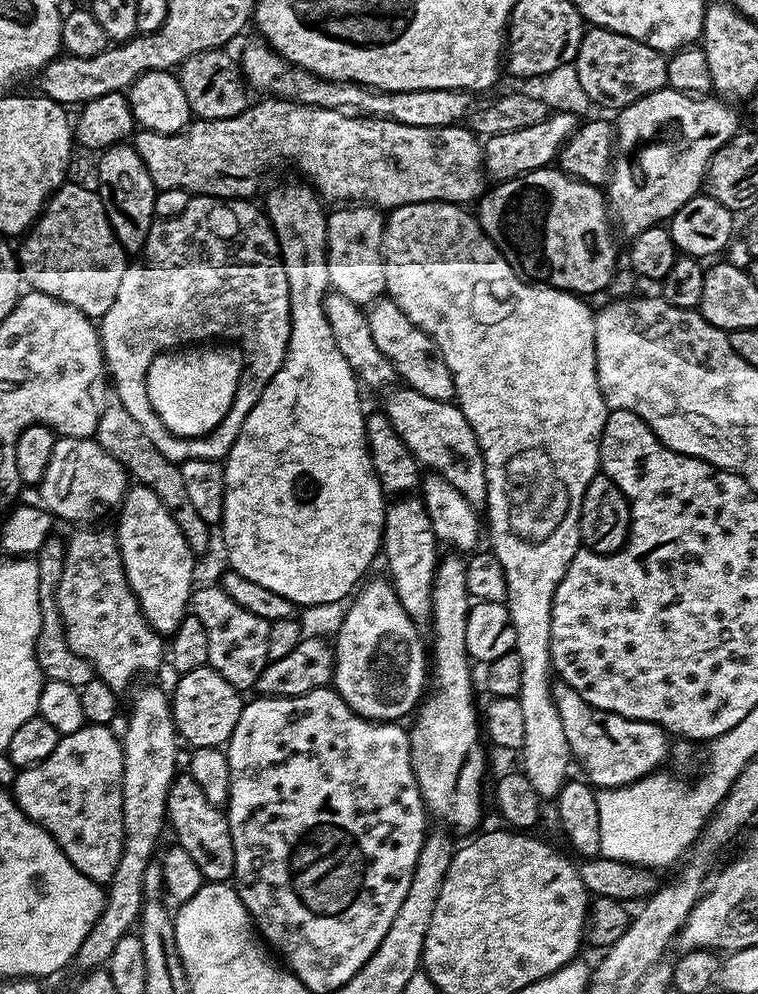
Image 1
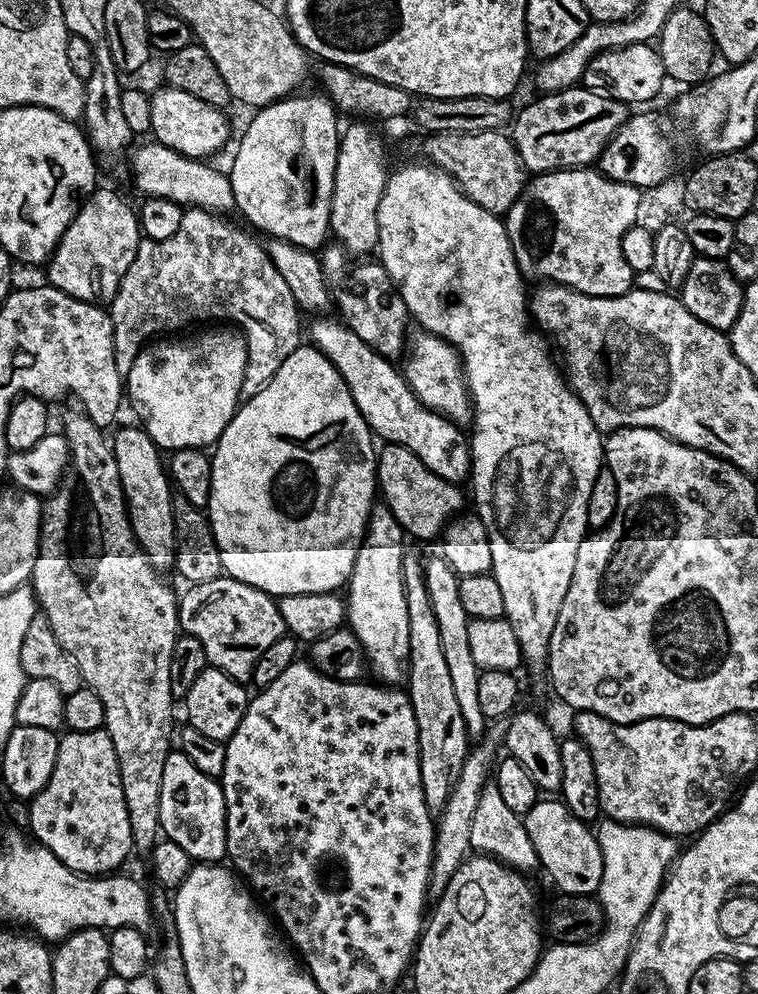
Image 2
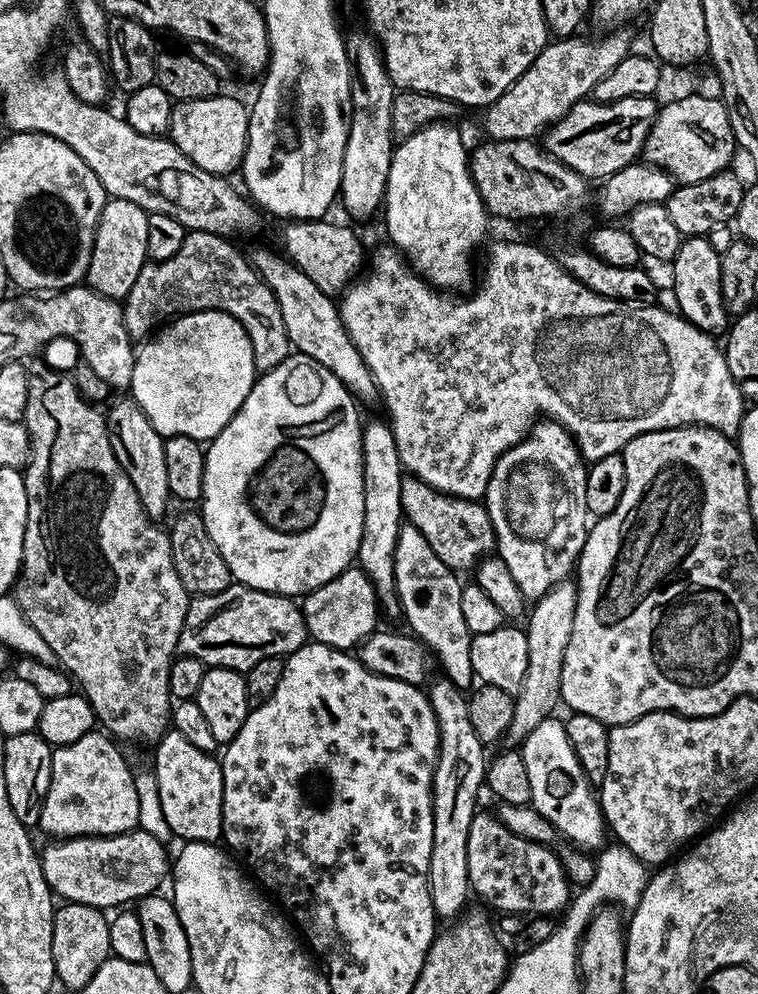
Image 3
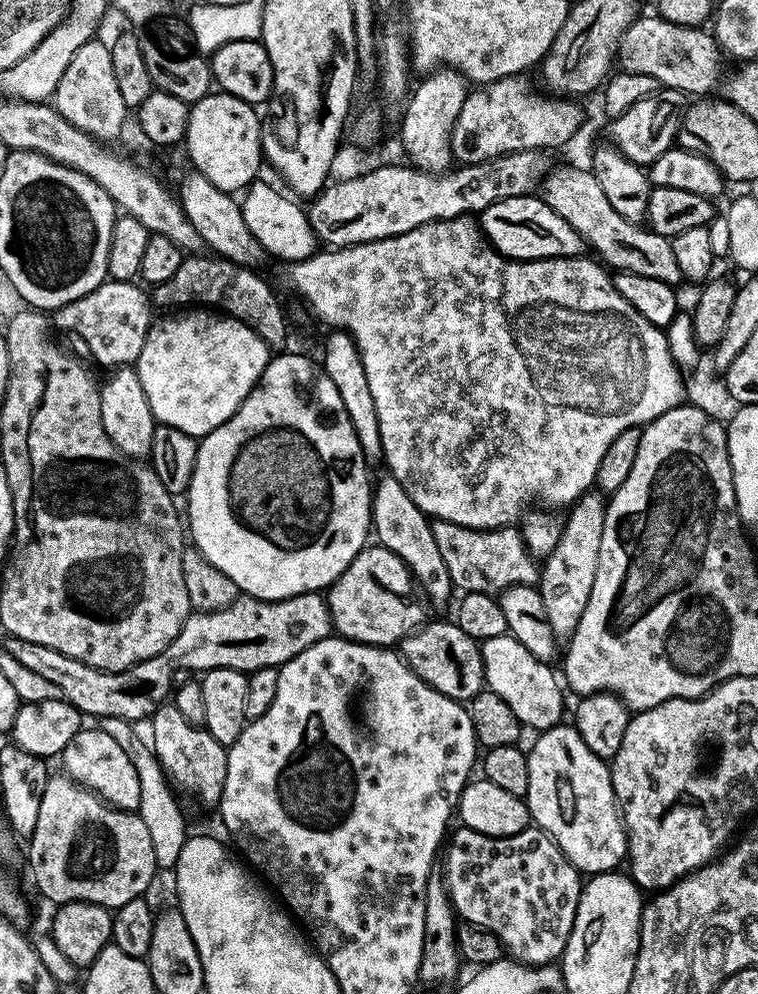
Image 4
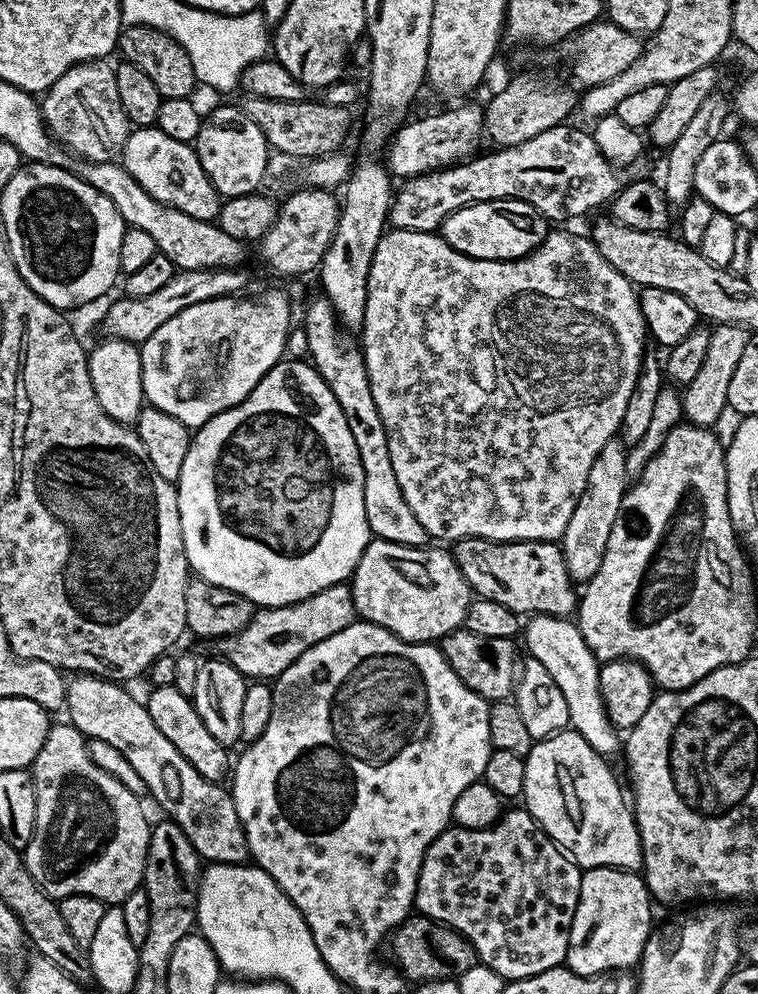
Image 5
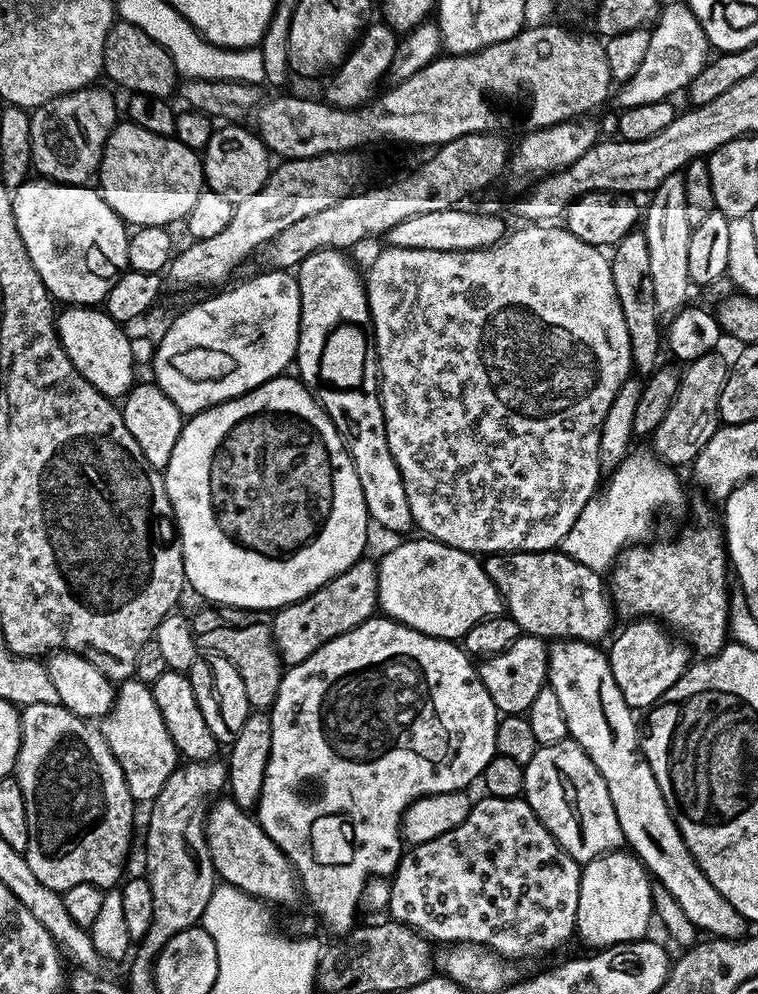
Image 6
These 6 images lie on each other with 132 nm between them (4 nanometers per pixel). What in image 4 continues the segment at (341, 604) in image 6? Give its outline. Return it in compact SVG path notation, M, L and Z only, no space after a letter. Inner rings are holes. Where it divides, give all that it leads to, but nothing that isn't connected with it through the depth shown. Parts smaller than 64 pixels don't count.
M307 592L285 600L260 600L256 596L241 595L233 604L222 610L192 612L186 618L182 630L174 638L174 642L170 642L170 646L166 646L162 654L154 658L146 658L125 671L106 672L100 668L86 666L84 662L69 658L58 650L42 646L41 643L26 642L25 639L7 637L2 648L16 658L22 666L29 667L34 674L39 674L42 678L49 679L54 686L58 686L63 699L79 709L81 715L87 717L90 715L92 718L116 717L139 722L138 720L147 721L151 718L160 709L161 704L169 699L174 688L172 682L174 670L187 668L189 673L203 674L212 668L229 668L247 674L259 668L279 668L290 658L302 654L302 650L314 646L314 642L322 642L333 635L333 632L328 602L320 592Z

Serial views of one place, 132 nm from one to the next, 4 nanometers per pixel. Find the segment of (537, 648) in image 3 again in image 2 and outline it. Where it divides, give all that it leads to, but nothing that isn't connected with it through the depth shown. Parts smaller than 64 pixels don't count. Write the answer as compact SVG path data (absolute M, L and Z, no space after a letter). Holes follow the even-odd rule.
M480 744L471 749L462 766L462 774L446 802L446 806L438 813L435 821L436 840L432 844L432 869L428 875L428 895L438 898L446 890L450 878L464 864L472 852L470 846L470 826L474 823L474 810L478 806L478 798L482 795L484 785L489 783L497 763L496 748L492 744Z

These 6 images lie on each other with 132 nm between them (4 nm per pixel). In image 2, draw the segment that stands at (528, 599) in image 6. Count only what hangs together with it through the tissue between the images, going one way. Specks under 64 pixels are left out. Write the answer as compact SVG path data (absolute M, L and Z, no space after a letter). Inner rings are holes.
M385 443L383 447L384 449L381 447L376 454L376 487L379 499L388 507L390 514L394 514L394 518L398 518L402 530L411 539L413 536L416 540L434 539L433 541L435 541L448 527L449 520L463 509L460 508L464 504L461 489L449 480L438 478L438 474L434 474L434 470L430 470L426 466L426 462L422 462L422 458L418 458L418 454L414 454L406 446Z

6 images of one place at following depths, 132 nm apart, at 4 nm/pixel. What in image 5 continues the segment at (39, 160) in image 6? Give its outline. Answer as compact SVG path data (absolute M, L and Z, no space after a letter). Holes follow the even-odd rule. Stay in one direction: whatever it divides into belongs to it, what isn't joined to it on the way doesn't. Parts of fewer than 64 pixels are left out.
M107 59L87 60L76 64L43 93L40 113L53 140L71 150L84 162L97 164L115 161L124 151L130 125L118 102L118 86L114 83L115 67Z

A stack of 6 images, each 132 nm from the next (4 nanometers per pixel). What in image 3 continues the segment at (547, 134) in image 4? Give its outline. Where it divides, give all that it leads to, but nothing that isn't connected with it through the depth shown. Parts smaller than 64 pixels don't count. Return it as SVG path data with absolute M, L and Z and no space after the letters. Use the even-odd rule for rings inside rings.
M624 26L617 27L615 30L605 31L604 36L597 40L587 40L581 34L573 34L567 38L556 38L549 42L544 49L534 58L534 62L517 80L508 87L506 94L502 98L495 100L488 105L484 116L484 128L488 131L487 135L494 140L530 140L539 137L541 133L558 123L569 110L580 100L587 100L591 97L594 86L622 62L633 51L632 36L628 33L629 29Z

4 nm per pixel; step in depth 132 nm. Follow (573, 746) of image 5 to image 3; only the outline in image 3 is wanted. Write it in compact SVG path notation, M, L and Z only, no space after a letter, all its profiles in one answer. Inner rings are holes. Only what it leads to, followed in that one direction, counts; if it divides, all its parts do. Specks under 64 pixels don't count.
M556 719L538 722L538 726L530 730L522 745L526 770L530 773L531 807L536 808L542 818L551 822L561 837L573 840L577 849L599 849L605 843L604 836L606 837L600 801L593 785L588 783L582 766L578 766L578 758L570 746L570 738L566 738L564 720Z

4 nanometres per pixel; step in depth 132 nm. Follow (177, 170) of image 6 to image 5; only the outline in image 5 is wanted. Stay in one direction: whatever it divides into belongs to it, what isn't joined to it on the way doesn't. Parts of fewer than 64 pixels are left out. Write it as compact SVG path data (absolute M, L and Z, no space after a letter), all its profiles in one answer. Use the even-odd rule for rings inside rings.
M140 126L129 131L122 163L127 172L140 183L142 190L146 190L146 194L158 202L182 210L190 214L190 218L215 221L219 217L222 197L210 182L206 170L202 170L202 162L198 162L192 144L178 142L178 138L162 134L162 130L155 126Z

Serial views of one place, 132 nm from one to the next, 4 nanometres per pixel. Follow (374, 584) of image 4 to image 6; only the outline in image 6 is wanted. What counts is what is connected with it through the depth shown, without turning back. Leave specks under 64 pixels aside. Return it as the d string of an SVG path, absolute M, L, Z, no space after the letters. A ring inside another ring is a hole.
M419 538L408 540L397 548L392 548L384 557L379 557L376 573L378 574L378 608L385 617L398 624L418 630L427 636L436 636L440 640L459 641L480 620L491 616L505 615L504 598L496 589L496 584L486 574L483 563L473 553L464 552L440 540Z

